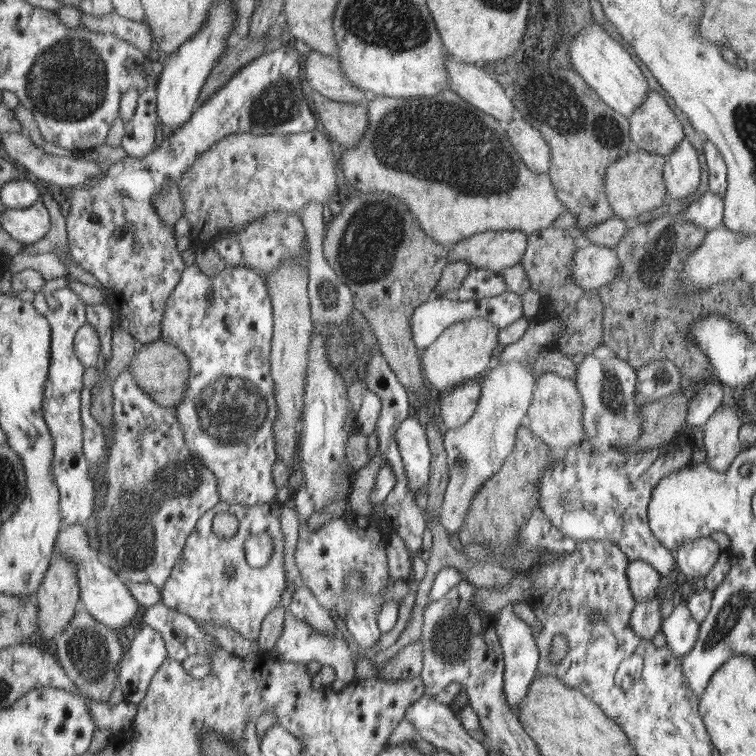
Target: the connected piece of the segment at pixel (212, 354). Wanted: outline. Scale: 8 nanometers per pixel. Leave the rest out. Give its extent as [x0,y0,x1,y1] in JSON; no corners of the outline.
[160,264,278,506]

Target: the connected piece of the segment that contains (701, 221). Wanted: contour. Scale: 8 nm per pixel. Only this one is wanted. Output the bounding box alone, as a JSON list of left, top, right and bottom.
[677,191,724,232]

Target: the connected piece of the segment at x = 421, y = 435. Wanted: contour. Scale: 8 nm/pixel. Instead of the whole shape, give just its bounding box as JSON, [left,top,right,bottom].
[395,416,433,495]

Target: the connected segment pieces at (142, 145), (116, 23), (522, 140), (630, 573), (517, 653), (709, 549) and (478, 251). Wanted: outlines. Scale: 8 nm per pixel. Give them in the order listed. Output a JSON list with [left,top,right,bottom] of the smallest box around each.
[[121,86,156,158],[88,9,154,55],[508,120,553,174],[626,560,661,602],[494,606,538,714],[674,538,722,576],[447,231,528,272]]

